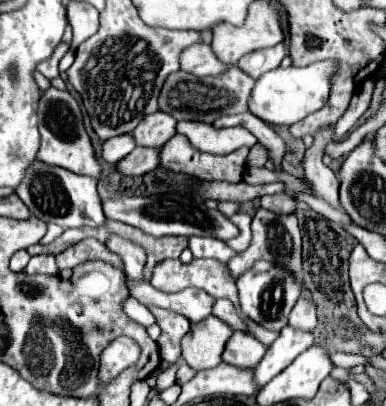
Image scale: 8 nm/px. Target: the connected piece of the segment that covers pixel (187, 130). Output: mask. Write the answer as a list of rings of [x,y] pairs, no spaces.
[[[179,121],[177,133],[189,137],[191,145],[203,153],[225,155],[227,151],[235,151],[237,147],[253,147],[257,143],[255,135],[243,127],[229,127],[217,129],[209,123],[201,121]]]

